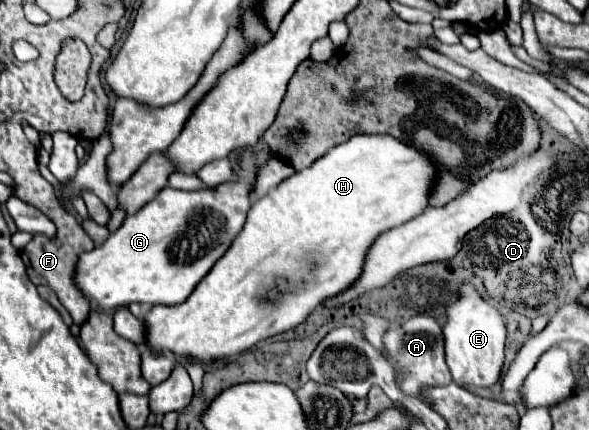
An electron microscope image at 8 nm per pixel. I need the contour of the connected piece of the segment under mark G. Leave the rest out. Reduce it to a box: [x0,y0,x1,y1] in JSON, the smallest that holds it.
[76,151,278,311]

